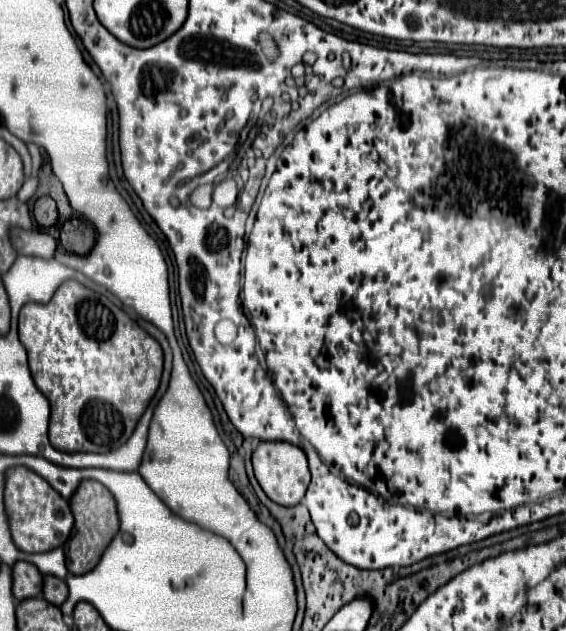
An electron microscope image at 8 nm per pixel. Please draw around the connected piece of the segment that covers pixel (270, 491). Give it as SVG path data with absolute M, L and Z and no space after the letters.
M261 442L251 460L259 486L273 502L283 506L295 506L301 502L309 486L309 464L305 452L299 446L287 442Z

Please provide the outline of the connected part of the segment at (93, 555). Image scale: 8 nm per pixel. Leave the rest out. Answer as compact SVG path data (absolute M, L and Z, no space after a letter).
M83 480L77 488L77 492L69 500L73 516L75 516L75 526L71 532L69 542L63 546L65 556L67 556L67 568L71 574L87 574L97 566L101 560L105 548L113 540L113 536L119 532L119 514L117 514L117 504L113 494L99 482L95 480Z

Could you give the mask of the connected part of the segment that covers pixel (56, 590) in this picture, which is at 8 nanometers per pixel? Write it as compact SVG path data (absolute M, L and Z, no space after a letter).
M45 576L43 582L43 598L55 606L61 606L67 600L67 584L55 576Z

